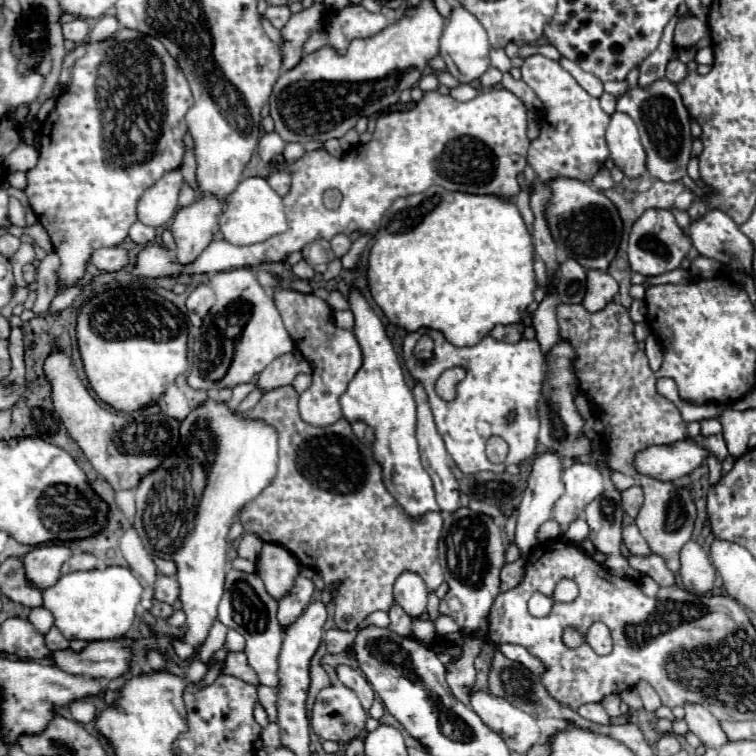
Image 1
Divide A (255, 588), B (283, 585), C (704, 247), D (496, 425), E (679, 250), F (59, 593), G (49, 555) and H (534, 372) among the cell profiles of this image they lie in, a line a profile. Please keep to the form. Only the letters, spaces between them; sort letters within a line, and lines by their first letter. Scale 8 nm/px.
A
B
C
D H
E
F
G

